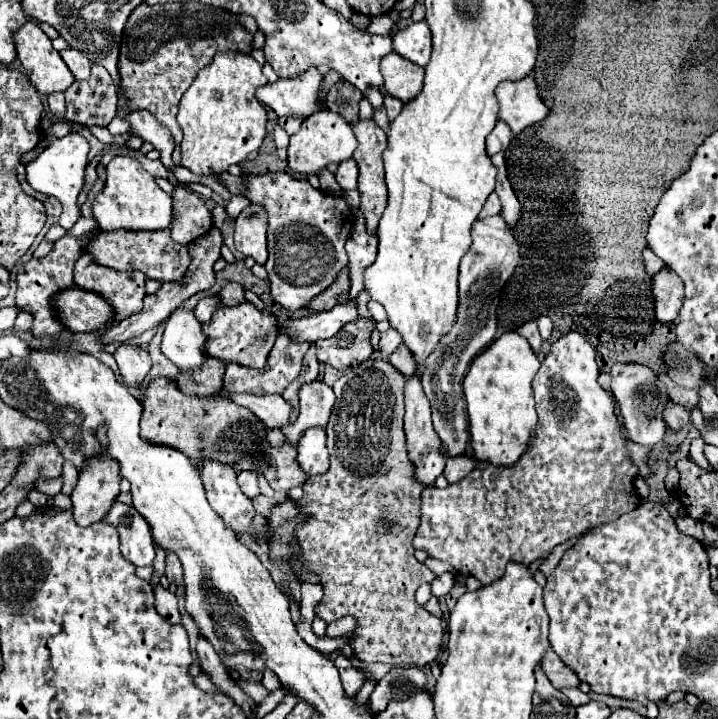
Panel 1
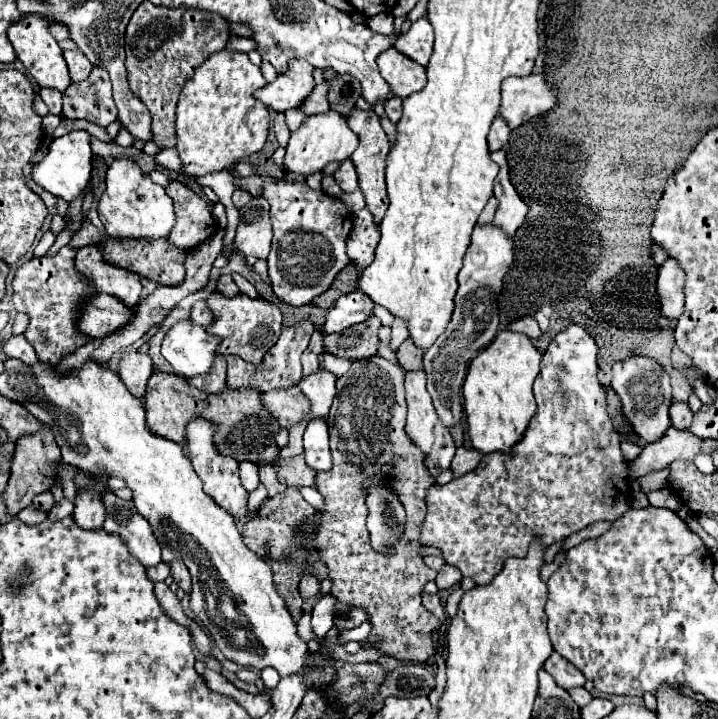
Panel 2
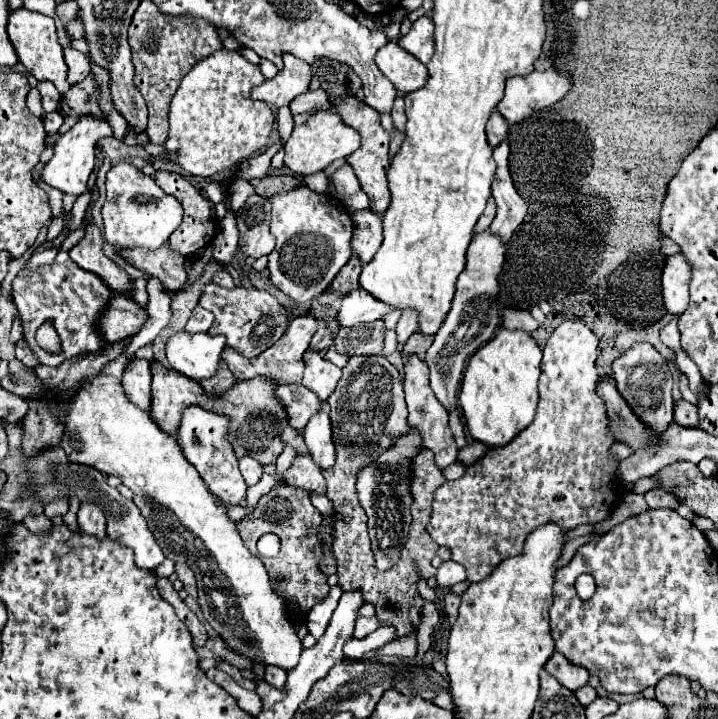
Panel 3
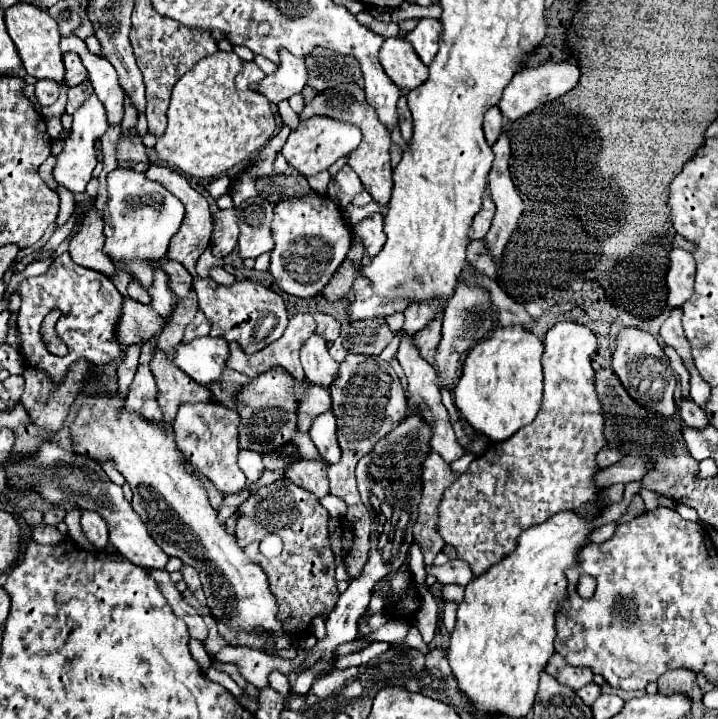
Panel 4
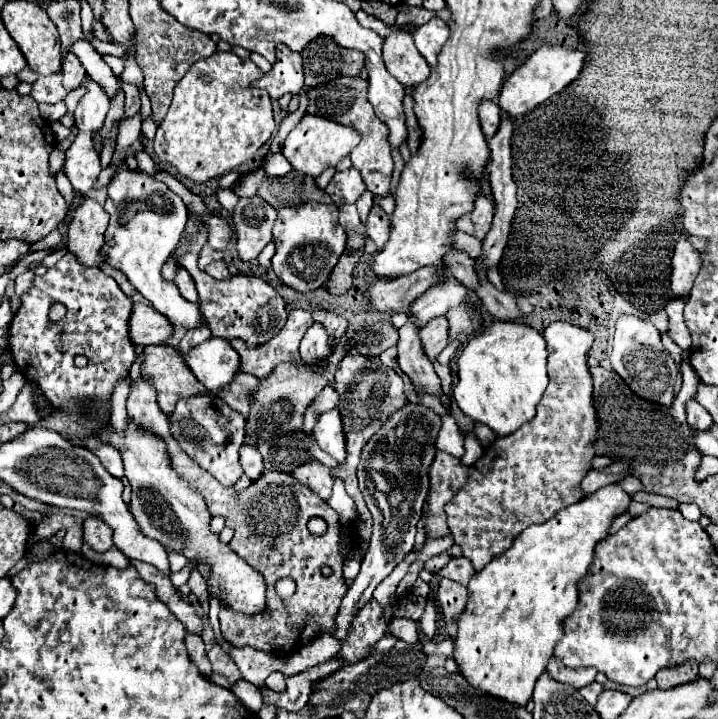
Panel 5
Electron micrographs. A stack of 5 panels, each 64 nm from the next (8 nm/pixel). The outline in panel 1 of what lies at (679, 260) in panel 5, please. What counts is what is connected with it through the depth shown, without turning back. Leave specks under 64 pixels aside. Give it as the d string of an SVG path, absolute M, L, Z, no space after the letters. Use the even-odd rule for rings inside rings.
M662 268L652 278L652 294L654 294L654 312L656 320L662 324L670 324L678 318L684 300L684 284L680 284L678 276L670 268Z

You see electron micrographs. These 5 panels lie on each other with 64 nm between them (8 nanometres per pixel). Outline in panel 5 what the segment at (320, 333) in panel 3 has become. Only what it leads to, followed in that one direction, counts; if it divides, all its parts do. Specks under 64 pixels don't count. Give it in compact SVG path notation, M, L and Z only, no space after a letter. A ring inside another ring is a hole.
M314 310L314 312L312 312L312 318L314 318L314 322L318 322L318 324L324 326L324 330L328 332L330 338L344 336L346 326L348 326L342 316L338 316L338 314L334 314L334 312L328 312L328 310Z

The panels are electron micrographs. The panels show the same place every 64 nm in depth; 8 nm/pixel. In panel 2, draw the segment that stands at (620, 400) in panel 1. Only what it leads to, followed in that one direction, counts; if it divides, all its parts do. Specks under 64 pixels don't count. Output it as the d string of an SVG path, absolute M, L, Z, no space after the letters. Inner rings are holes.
M632 356L624 362L616 362L612 366L612 388L620 396L622 402L622 412L626 420L632 426L632 432L644 442L652 444L664 436L664 432L670 428L670 418L668 418L668 408L672 404L672 394L670 394L670 378L666 370L646 358L646 356Z

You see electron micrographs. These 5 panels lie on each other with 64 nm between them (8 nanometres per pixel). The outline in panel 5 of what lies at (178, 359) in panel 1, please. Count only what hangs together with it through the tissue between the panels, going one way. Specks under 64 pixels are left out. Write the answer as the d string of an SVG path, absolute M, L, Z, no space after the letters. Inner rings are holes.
M208 338L182 354L182 358L210 394L218 394L238 374L238 354L224 338Z

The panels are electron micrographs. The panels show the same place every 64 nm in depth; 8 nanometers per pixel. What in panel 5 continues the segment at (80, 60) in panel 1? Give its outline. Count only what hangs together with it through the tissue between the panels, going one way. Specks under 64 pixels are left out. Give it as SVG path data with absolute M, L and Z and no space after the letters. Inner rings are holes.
M74 54L64 56L64 60L62 60L62 84L64 84L64 88L66 90L78 88L82 84L84 76L86 76L86 70L80 64L78 56L74 56Z

